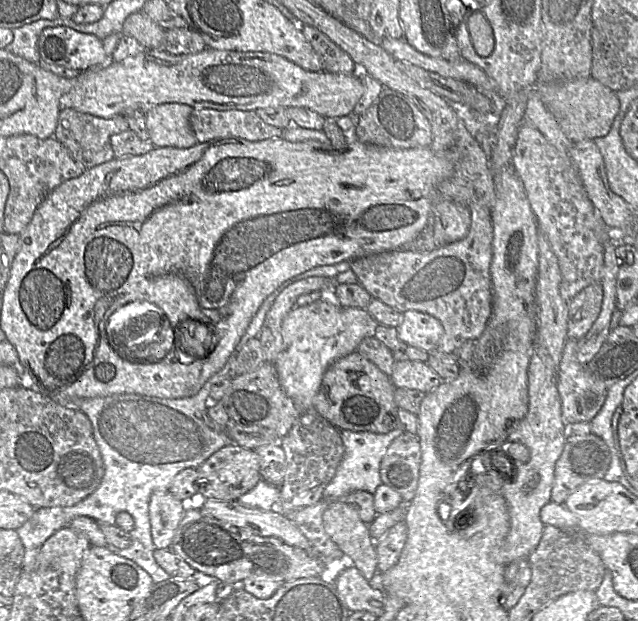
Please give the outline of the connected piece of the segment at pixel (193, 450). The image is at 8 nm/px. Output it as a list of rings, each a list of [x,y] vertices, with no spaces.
[[[239,351],[230,355],[230,364],[220,372],[213,374],[197,394],[191,397],[166,399],[138,394],[119,394],[106,397],[94,397],[72,401],[72,407],[82,411],[92,424],[94,439],[98,445],[104,463],[104,475],[97,489],[75,505],[67,507],[36,508],[32,517],[16,531],[25,551],[38,550],[55,532],[68,526],[76,517],[86,516],[96,522],[115,525],[116,515],[127,512],[134,519],[134,528],[129,532],[131,544],[125,549],[111,548],[117,555],[134,561],[152,578],[154,583],[167,580],[170,576],[155,561],[153,552],[156,547],[151,537],[151,526],[148,512],[149,500],[153,492],[169,490],[174,477],[186,468],[197,468],[213,453],[233,443],[226,429],[216,426],[207,414],[210,403],[209,393],[212,386],[225,377],[232,375],[232,365]]]

